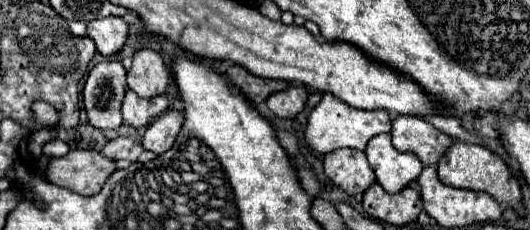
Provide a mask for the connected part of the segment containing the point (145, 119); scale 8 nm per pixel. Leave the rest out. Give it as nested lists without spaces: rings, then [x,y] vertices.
[[[128,89],[122,103],[122,117],[124,123],[140,129],[152,123],[156,117],[160,117],[166,109],[168,109],[166,95],[156,95],[154,99],[142,99]]]

